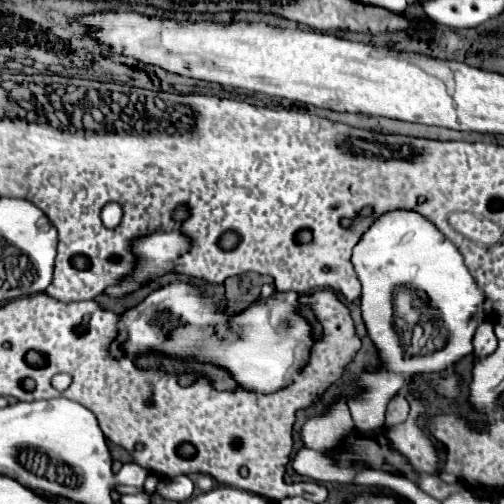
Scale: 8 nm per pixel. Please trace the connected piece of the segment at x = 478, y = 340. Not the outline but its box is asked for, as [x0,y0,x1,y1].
[474,322,498,358]

